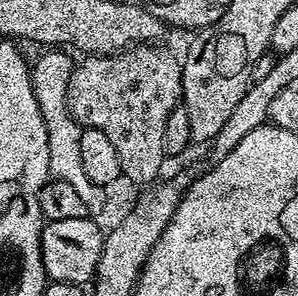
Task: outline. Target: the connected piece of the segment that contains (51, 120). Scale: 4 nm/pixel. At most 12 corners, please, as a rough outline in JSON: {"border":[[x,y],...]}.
{"border":[[53,46],[29,69],[47,126],[49,175],[97,214],[106,189],[83,171],[67,90],[75,60]]}

